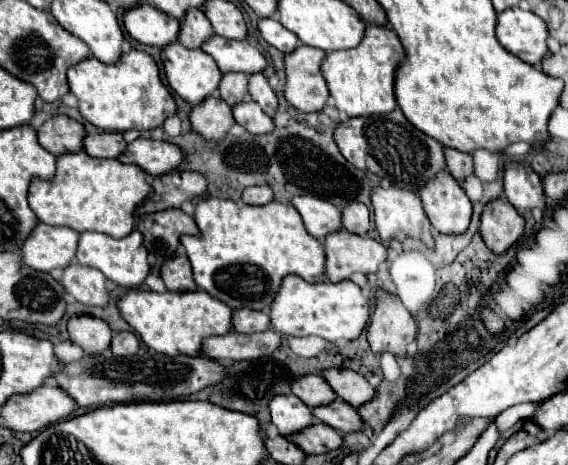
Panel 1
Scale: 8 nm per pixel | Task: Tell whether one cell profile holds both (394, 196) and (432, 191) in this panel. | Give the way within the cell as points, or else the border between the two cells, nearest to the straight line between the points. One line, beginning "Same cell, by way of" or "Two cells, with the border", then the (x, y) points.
Two cells, with the border (417, 192), (417, 194), (420, 196), (422, 207), (424, 208), (424, 211), (426, 212), (428, 219), (430, 220), (431, 228), (433, 231)

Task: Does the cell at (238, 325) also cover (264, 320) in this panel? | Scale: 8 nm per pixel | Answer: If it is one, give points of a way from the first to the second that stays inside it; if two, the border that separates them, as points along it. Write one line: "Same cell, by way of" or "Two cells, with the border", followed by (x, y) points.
Same cell, by way of (242, 323)

